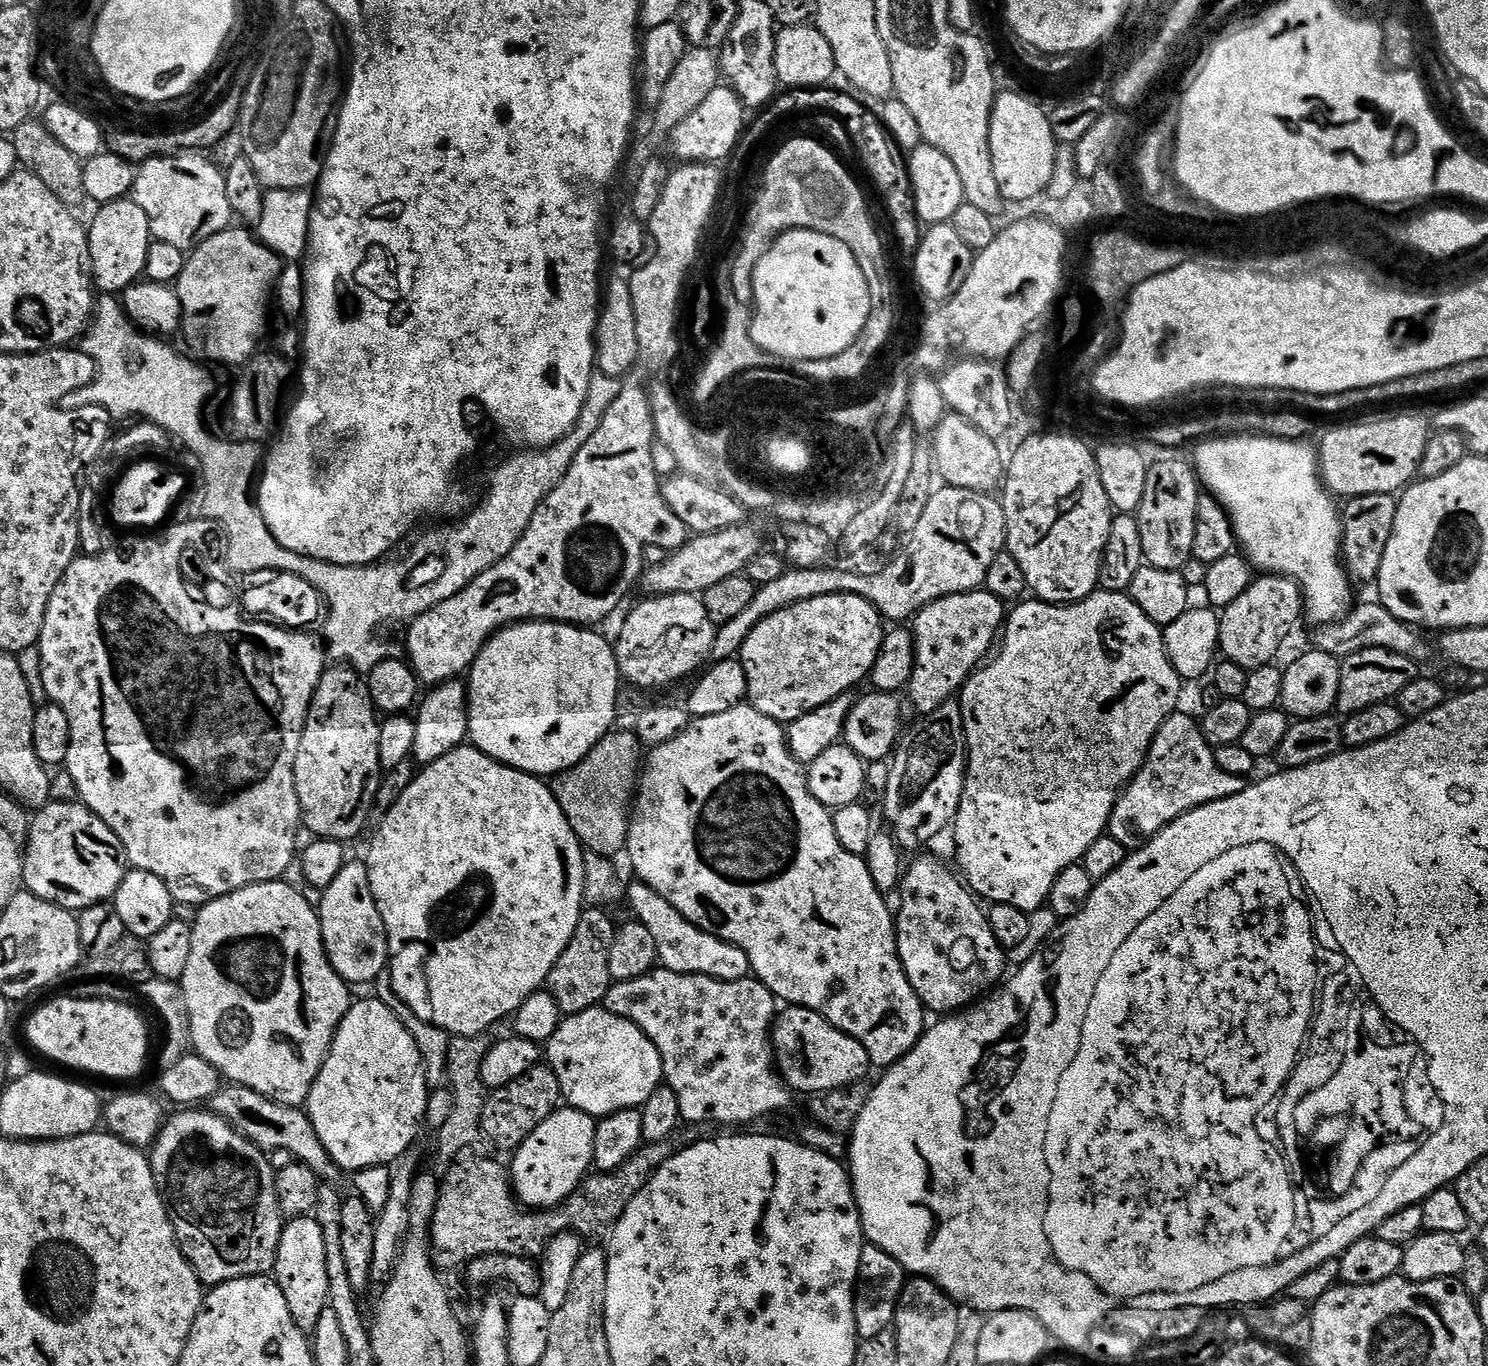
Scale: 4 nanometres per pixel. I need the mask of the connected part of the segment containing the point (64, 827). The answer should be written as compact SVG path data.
M52 800L33 815L29 823L28 848L25 852L24 885L27 891L44 901L50 901L71 912L80 912L90 905L111 901L128 875L130 865L125 847L116 832L83 803L75 803Z

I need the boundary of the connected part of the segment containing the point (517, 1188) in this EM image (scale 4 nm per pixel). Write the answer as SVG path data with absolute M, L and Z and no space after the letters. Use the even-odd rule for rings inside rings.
M561 1106L553 1116L546 1118L546 1122L542 1122L542 1126L538 1126L538 1130L534 1130L534 1134L530 1134L530 1138L526 1138L526 1142L522 1142L522 1146L511 1157L510 1175L516 1198L523 1207L529 1210L559 1208L576 1193L576 1187L586 1179L593 1167L596 1126L597 1121L590 1114L577 1108Z

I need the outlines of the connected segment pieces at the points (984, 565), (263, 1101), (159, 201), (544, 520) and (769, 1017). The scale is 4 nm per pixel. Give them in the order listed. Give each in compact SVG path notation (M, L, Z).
M937 487L926 503L918 526L907 537L908 545L904 544L881 572L863 576L844 568L792 566L789 572L773 580L772 577L765 579L756 589L754 602L750 602L733 621L719 625L711 657L715 661L733 659L758 622L766 622L770 614L778 614L778 610L786 610L798 602L810 602L810 598L845 594L861 596L870 601L885 621L908 622L938 598L977 591L985 583L991 563L1006 548L1008 523L1004 517L1004 505L994 497L974 489Z
M235 1084L223 1087L219 1094L211 1100L210 1108L265 1153L286 1152L292 1154L293 1159L308 1165L310 1170L327 1184L337 1185L338 1180L343 1178L343 1171L330 1158L329 1152L325 1150L323 1142L318 1138L317 1131L314 1130L314 1124L310 1122L303 1109L280 1105L258 1092Z
M173 154L146 160L139 165L136 184L131 190L136 204L146 210L153 237L180 248L185 254L229 227L234 220L225 173L221 169L219 172L204 156L207 155Z
M630 379L623 381L624 389L621 392L619 389L615 393L612 405L606 410L598 430L594 430L594 434L590 434L586 446L582 446L582 450L578 450L570 470L566 470L566 478L562 478L562 482L558 482L558 486L541 502L538 510L534 510L534 518L530 522L530 526L526 526L526 534L522 534L522 538L516 543L514 550L510 550L510 554L506 554L506 558L502 558L502 562L490 566L490 570L486 570L486 574L480 574L470 586L466 586L466 590L454 594L454 598L446 598L446 602L434 606L426 614L422 614L407 625L408 655L406 656L411 668L425 685L428 683L428 686L439 686L448 683L449 680L463 677L476 661L476 655L484 649L485 642L491 640L496 633L507 628L509 624L523 624L526 620L555 620L557 624L600 626L596 624L602 623L639 585L640 578L634 578L634 582L624 580L624 574L630 574L630 568L632 568L632 572L637 572L640 576L644 575L645 562L642 558L644 544L655 543L662 549L675 550L688 541L689 530L682 522L682 518L678 518L678 514L674 514L674 510L670 510L670 506L666 506L666 498L661 488L662 477L655 472L654 448L658 441L649 400L649 389L647 387L639 388Z
M660 966L648 972L645 976L639 976L633 980L615 981L608 993L605 994L602 1004L609 1012L634 1022L634 1026L638 1026L642 1030L642 1034L646 1034L646 1038L650 1038L650 1042L654 1042L658 1054L664 1059L664 1080L667 1087L672 1088L674 1094L678 1094L681 1121L692 1126L704 1126L707 1120L713 1120L716 1124L752 1124L755 1120L762 1119L763 1116L772 1116L775 1112L784 1112L791 1106L794 1092L785 1084L780 1075L777 1069L777 1058L773 1051L773 1024L778 1015L778 1001L761 980L755 978L719 980L698 974L671 972L670 969Z

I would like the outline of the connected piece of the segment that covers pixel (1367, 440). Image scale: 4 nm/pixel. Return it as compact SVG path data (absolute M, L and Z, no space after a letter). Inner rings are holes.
M1388 416L1385 420L1332 428L1318 444L1322 479L1337 497L1399 493L1417 479L1429 437L1428 424L1420 416Z

